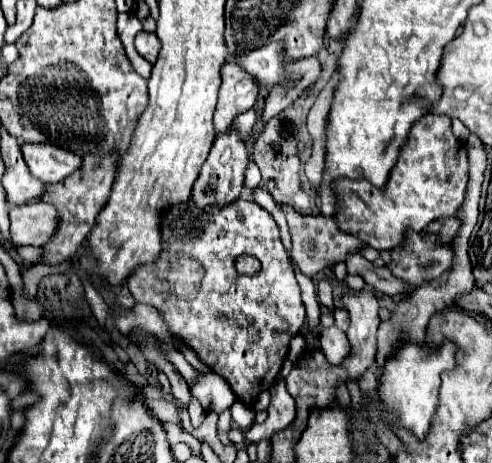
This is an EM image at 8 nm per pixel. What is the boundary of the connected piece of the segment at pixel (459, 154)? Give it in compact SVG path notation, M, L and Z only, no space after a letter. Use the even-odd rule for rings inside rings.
M427 114L411 126L407 144L389 172L387 186L379 190L365 178L337 178L331 182L337 208L333 218L339 230L347 230L347 234L353 234L375 250L391 250L403 242L407 228L421 232L431 220L453 216L465 200L467 180L467 152L451 132L451 118Z

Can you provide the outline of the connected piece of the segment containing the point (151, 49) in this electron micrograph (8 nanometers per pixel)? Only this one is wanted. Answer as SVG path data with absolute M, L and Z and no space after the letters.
M141 30L135 36L135 48L145 60L149 60L153 64L157 60L157 54L159 54L159 38L153 32Z

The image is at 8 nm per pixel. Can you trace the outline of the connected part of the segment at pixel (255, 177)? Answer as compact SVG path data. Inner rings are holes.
M249 160L247 172L245 172L245 186L247 186L247 188L257 188L259 182L261 182L261 172L259 172L255 160Z

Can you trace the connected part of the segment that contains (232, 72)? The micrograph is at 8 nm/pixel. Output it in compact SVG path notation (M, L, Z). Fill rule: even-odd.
M233 62L221 66L221 88L219 102L215 112L215 134L221 134L231 126L231 122L253 108L259 86L255 86L255 78L251 78L245 70L239 70Z

